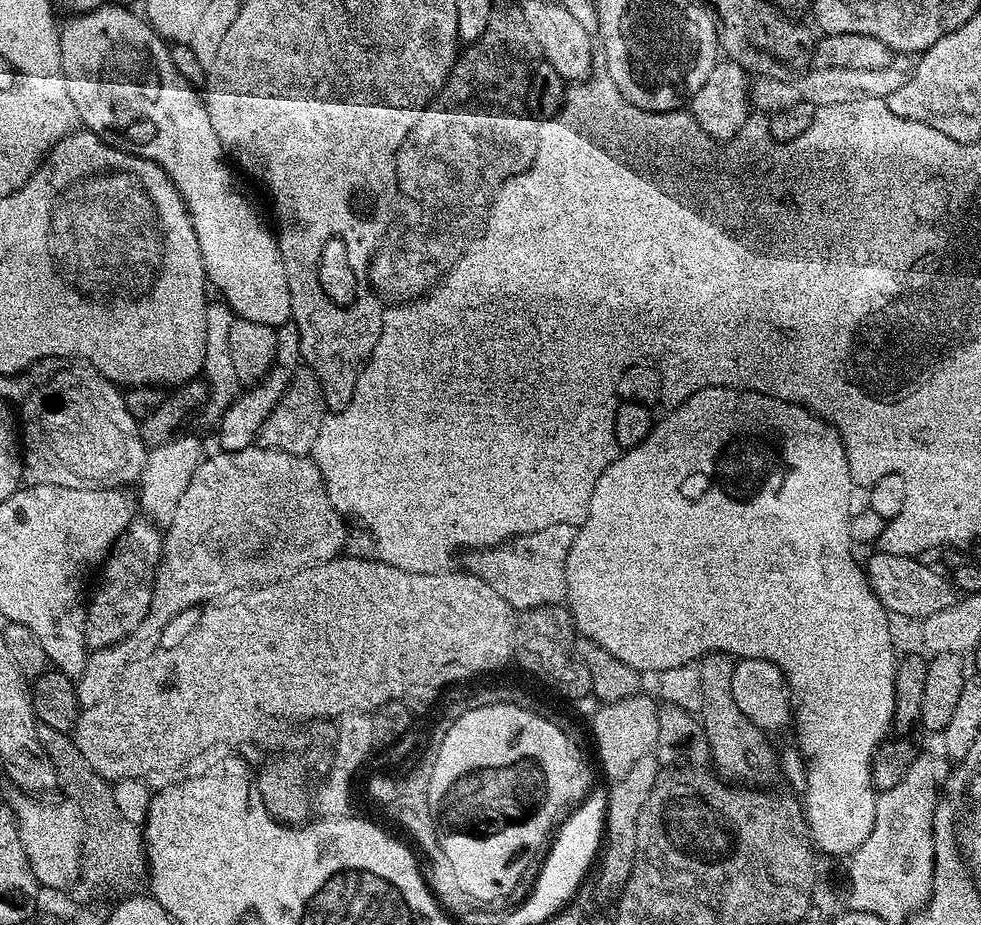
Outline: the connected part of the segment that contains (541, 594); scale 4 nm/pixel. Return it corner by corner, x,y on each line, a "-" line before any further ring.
575,524
546,526
546,530
517,536
495,548
473,551
467,567
498,590
498,594
502,594
504,601
514,610
541,608
547,604
563,605
568,595
566,558
570,554
570,546
574,546
576,530

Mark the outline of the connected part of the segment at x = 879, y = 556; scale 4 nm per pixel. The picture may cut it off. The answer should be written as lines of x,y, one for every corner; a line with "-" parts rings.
879,550
873,553
866,563
868,585
883,608
893,617
905,616
908,620
923,622
930,614
938,614
938,610
946,610
957,603
958,592
950,583
949,577
939,576
930,565
923,564
923,559
886,554

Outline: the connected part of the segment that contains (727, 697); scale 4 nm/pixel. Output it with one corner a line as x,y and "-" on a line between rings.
709,652
697,665
702,683
702,706
698,714
707,736
709,753
718,758
726,774
756,780
766,780
768,776
777,779
778,760
765,731
742,713
735,701
733,676
736,665
735,659
726,652

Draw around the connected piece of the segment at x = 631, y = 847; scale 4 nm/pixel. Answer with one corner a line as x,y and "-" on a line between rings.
647,756
641,758
627,772
626,778
611,781
605,802
602,851
598,856
602,887
620,890
623,889
624,883
630,878
632,867
636,861
636,847
638,846
638,814
642,814
642,806
646,806
646,798
650,798
656,782
661,779
661,776
661,764
654,762
652,757

